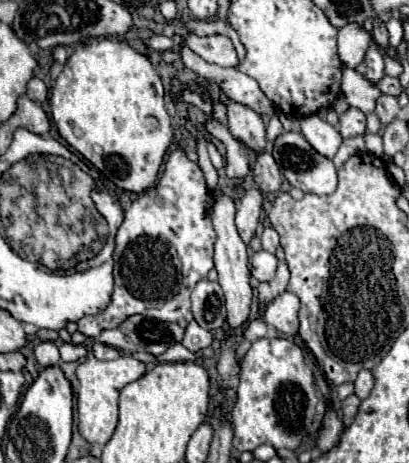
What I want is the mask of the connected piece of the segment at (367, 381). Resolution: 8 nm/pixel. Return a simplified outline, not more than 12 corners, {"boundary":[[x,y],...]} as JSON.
{"boundary":[[361,370],[355,394],[365,400],[373,386],[373,374]]}

